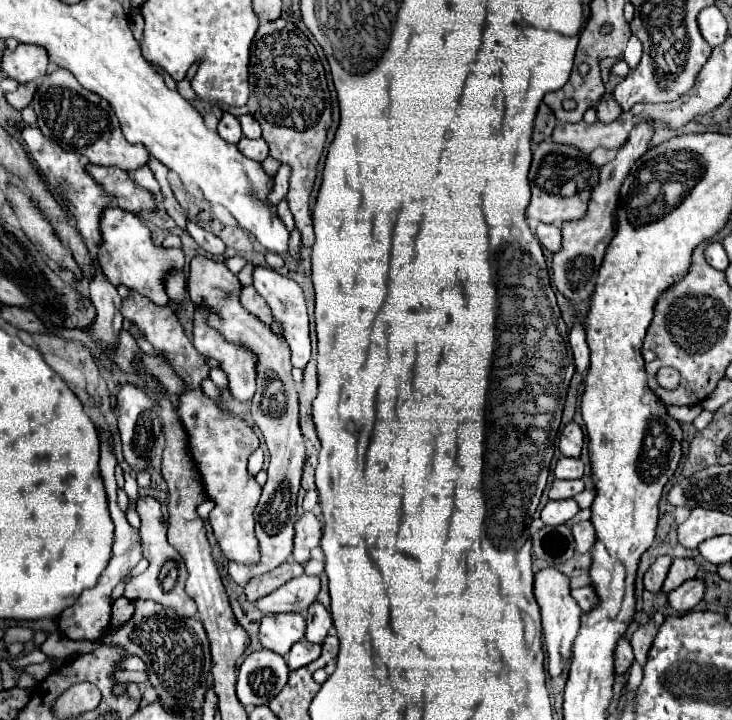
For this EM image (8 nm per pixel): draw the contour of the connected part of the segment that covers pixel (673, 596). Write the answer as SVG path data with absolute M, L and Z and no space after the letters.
M693 578L687 584L669 592L667 600L669 600L669 606L675 608L677 612L689 612L703 598L703 592L705 592L703 582L699 578Z

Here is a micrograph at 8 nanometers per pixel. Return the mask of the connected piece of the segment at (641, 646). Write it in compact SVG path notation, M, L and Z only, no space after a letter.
M657 612L657 614L653 614L653 618L651 618L651 622L647 622L645 626L639 626L639 630L633 634L633 638L631 638L631 646L633 646L633 652L635 652L635 660L641 664L641 666L645 666L645 662L647 662L647 654L649 654L649 648L651 648L651 644L653 644L653 640L655 640L655 636L657 636L657 632L659 632L659 626L663 624L663 614L661 612Z

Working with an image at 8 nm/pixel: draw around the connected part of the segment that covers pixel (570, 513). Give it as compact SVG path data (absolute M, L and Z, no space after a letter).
M549 500L541 510L541 520L547 526L559 526L567 524L567 520L571 520L577 512L579 506L575 500Z

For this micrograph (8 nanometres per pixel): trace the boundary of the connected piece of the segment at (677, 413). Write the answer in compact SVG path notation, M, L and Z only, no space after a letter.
M695 404L695 406L683 406L683 408L671 406L669 410L671 410L671 416L675 416L675 420L679 420L679 422L693 422L701 414L703 408L699 404Z

